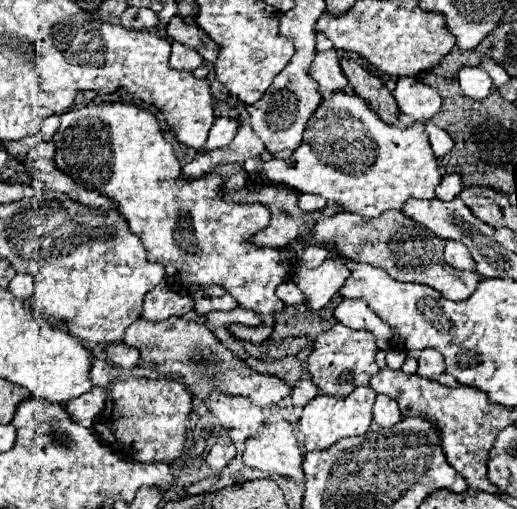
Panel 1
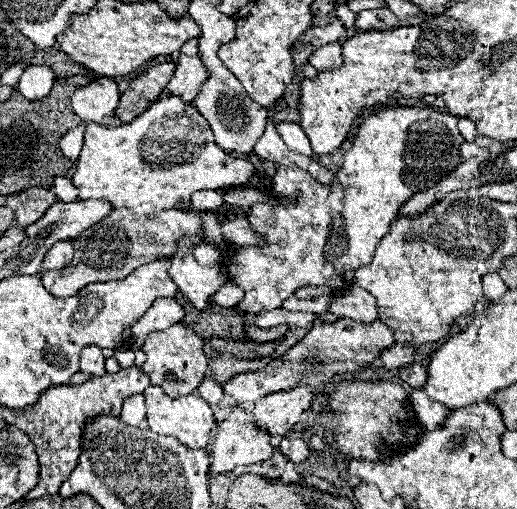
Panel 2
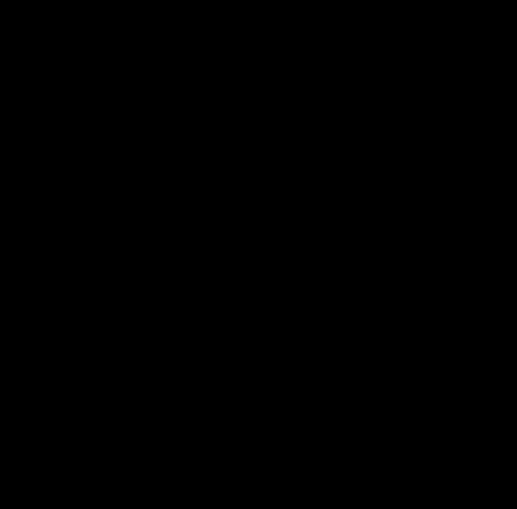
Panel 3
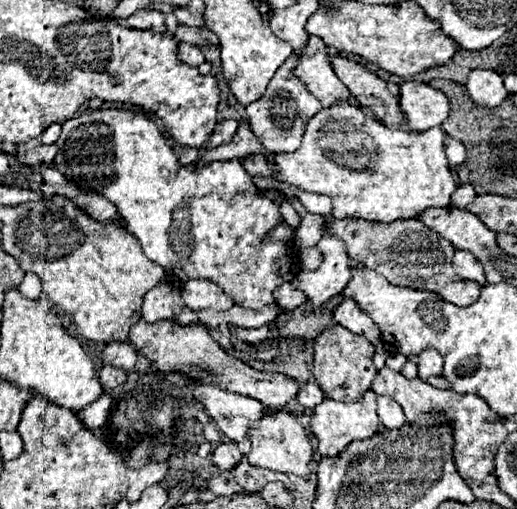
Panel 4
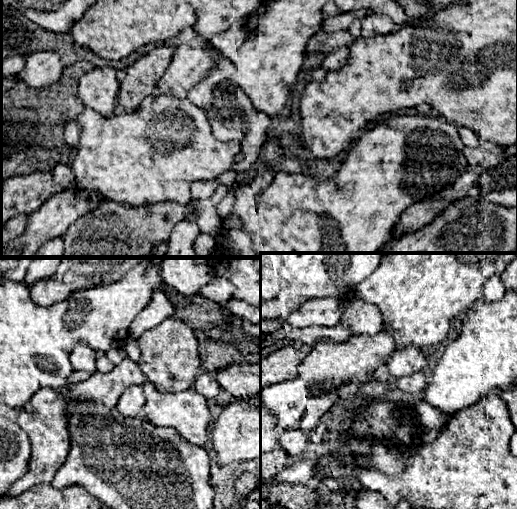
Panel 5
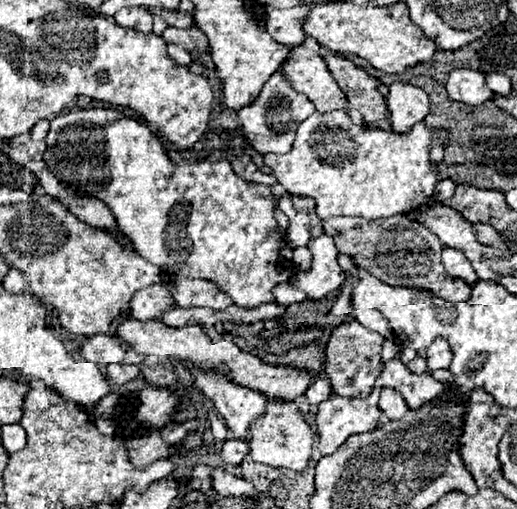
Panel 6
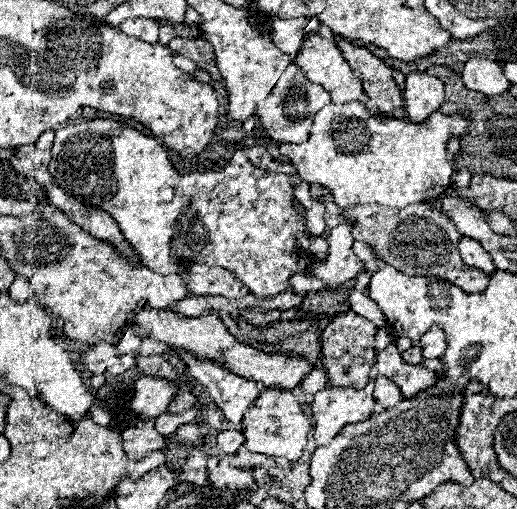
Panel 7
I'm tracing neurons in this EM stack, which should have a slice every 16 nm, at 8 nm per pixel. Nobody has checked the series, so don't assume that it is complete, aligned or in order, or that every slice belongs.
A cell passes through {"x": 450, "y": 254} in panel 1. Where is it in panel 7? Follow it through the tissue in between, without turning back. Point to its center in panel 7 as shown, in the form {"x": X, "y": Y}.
{"x": 473, "y": 253}

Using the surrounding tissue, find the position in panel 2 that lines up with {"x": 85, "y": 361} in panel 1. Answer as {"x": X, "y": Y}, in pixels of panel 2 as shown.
{"x": 432, "y": 364}

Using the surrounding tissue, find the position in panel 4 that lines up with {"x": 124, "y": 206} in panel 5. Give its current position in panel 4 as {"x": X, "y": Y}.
{"x": 399, "y": 224}

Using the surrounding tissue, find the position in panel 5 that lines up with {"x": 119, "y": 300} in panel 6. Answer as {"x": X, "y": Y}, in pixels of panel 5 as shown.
{"x": 393, "y": 312}

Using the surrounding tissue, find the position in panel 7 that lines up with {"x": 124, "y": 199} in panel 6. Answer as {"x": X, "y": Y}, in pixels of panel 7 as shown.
{"x": 129, "y": 209}

